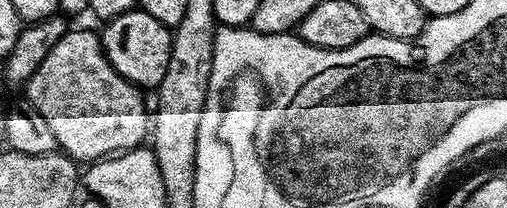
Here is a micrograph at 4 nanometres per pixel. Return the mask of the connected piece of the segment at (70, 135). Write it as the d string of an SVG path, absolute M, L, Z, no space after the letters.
M76 28L69 29L66 36L62 36L62 40L58 40L58 44L54 44L54 48L50 48L50 52L46 56L46 60L42 60L42 64L34 72L32 79L26 84L26 101L33 106L42 116L42 120L46 120L46 125L49 126L50 132L54 132L54 140L57 147L63 153L67 154L69 158L75 160L80 164L91 164L101 158L115 156L126 150L135 150L145 145L146 139L150 134L150 110L144 107L144 98L141 87L133 86L132 83L127 82L125 78L110 64L108 55L105 54L102 45L102 38L99 33L96 34L92 30L76 30Z

